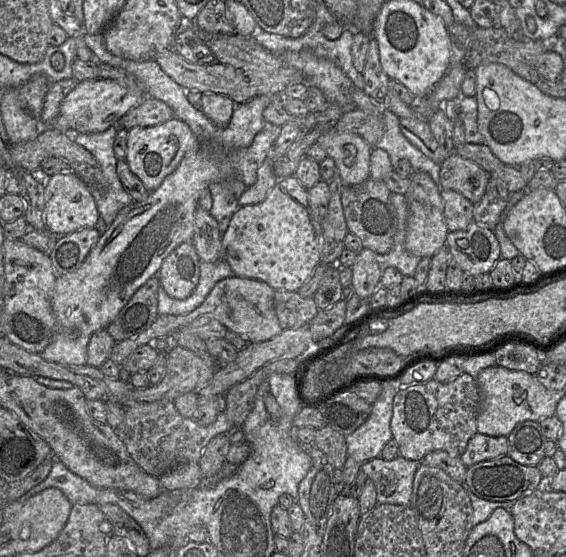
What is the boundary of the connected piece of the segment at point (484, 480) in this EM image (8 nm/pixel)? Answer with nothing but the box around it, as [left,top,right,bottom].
[464,454,544,502]

